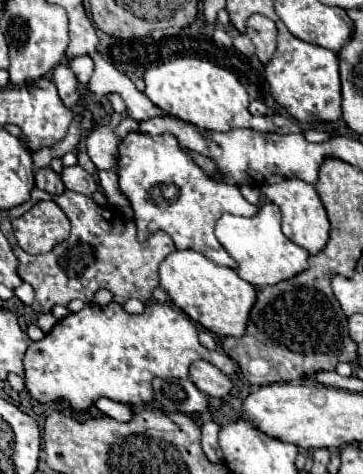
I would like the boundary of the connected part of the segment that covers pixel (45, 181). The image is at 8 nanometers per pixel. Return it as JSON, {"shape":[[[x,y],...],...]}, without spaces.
{"shape":[[[40,168],[36,170],[36,186],[40,190],[46,190],[48,194],[62,194],[66,188],[60,180],[60,174],[56,174],[50,168]]]}

